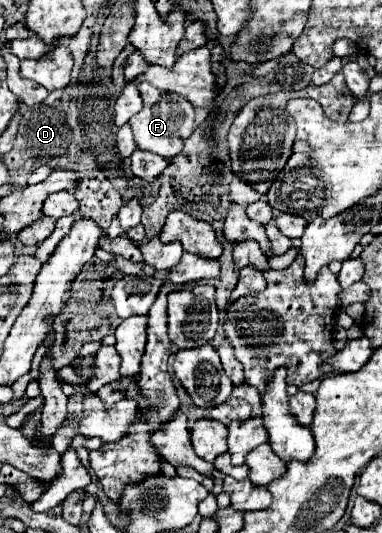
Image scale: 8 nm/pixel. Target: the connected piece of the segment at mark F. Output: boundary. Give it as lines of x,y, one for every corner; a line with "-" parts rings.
142,82
138,86
138,90
140,90
140,96
144,100
144,108
136,116
132,116
130,122
128,122
132,126
132,130
134,130
134,138
136,138
138,148
154,152
154,154
158,154
162,158
174,158
176,154
182,152
184,140
196,128
192,104
186,98
182,98
178,94
172,94
172,92
158,90
148,82

